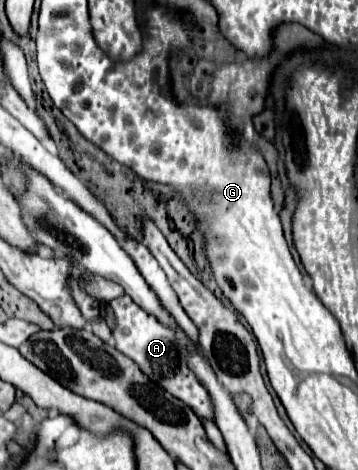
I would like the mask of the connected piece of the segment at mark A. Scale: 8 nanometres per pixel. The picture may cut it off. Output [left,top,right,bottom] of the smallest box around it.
[110,294,216,422]

